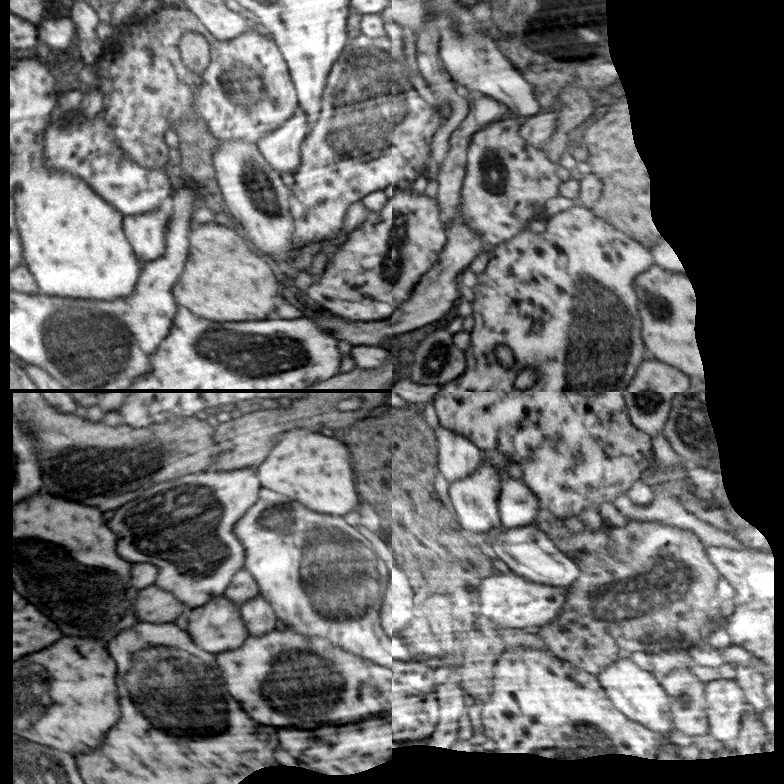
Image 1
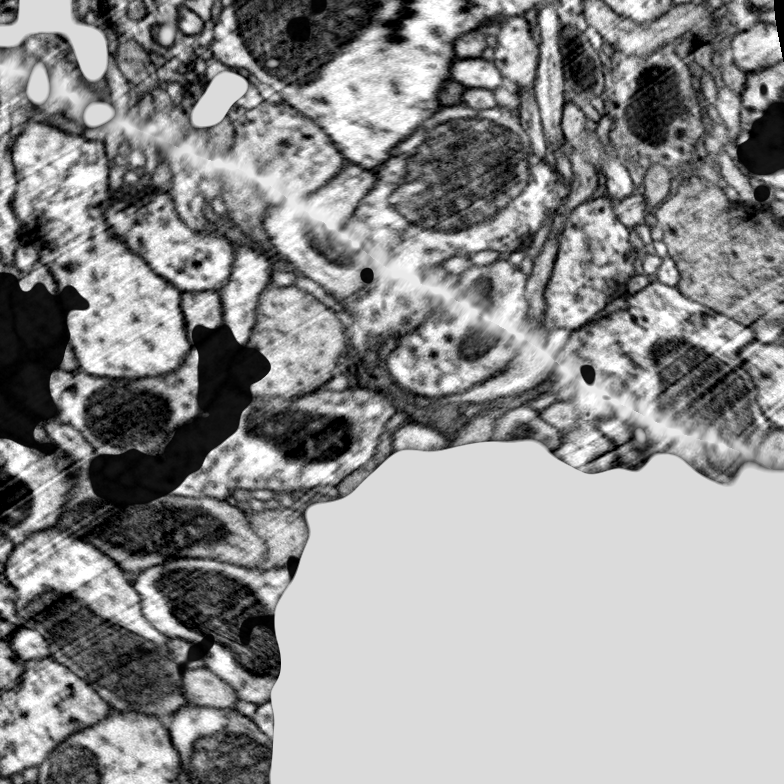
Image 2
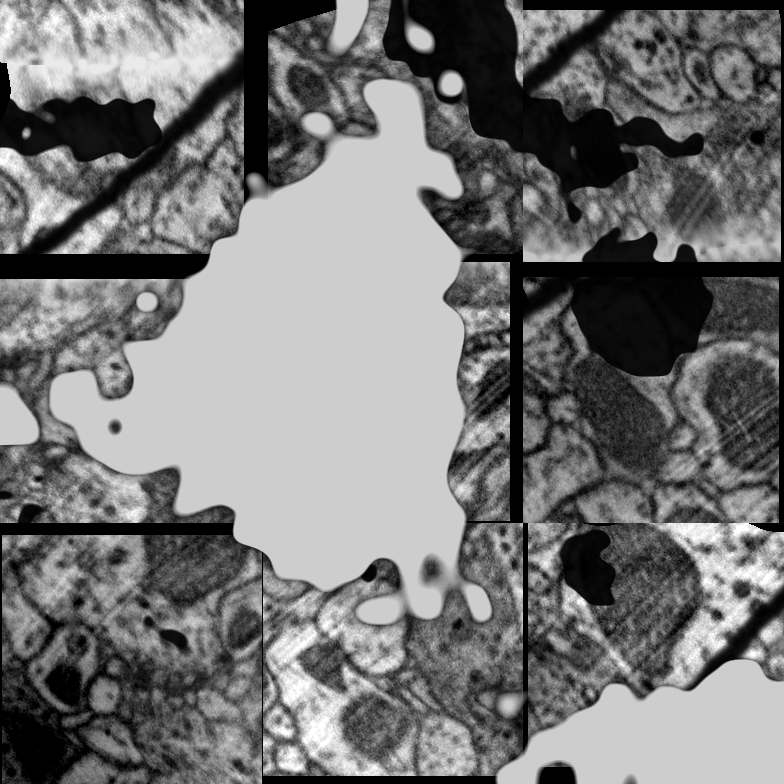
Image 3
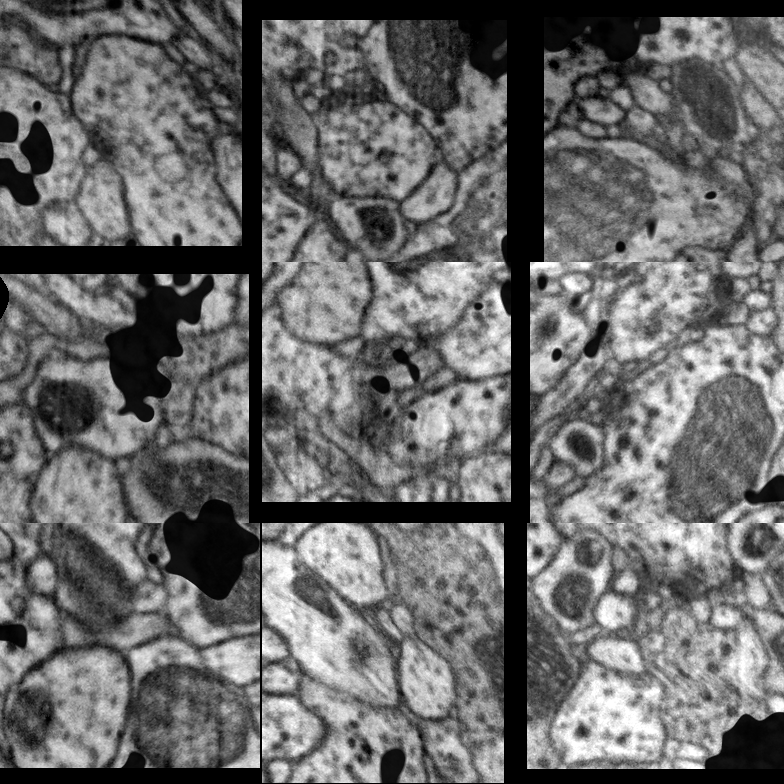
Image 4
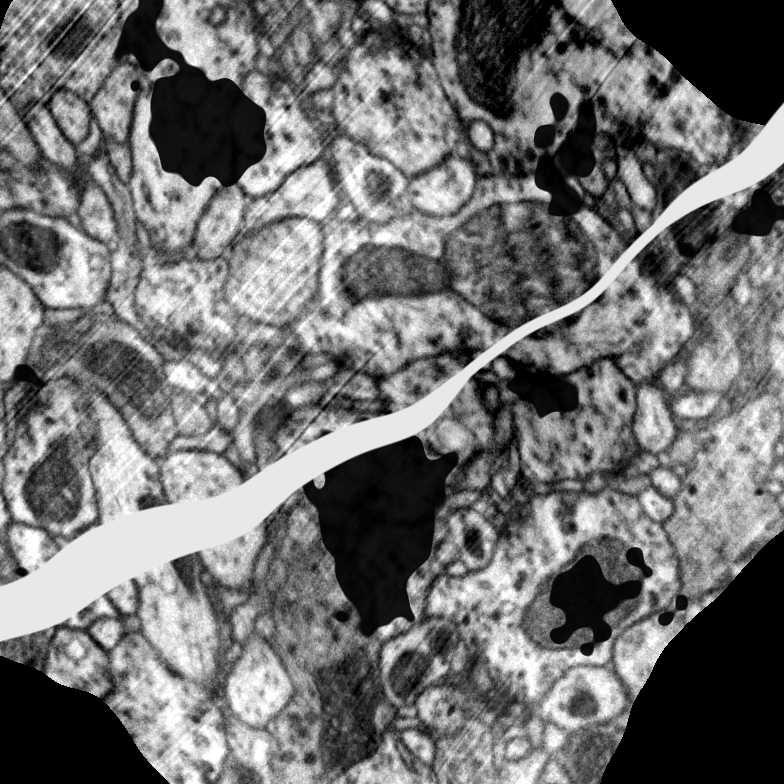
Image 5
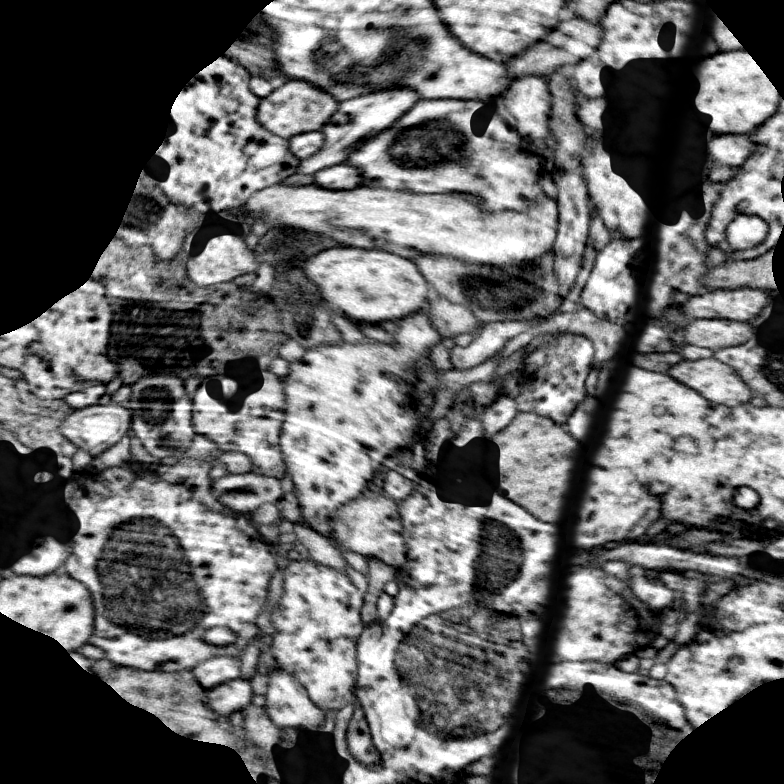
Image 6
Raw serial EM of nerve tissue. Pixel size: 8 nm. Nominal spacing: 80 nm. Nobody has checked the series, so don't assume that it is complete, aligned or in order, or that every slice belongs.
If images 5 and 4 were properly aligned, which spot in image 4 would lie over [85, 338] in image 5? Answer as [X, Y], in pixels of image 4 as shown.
[175, 478]

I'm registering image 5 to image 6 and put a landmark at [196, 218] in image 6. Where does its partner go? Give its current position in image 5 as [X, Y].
[230, 717]

